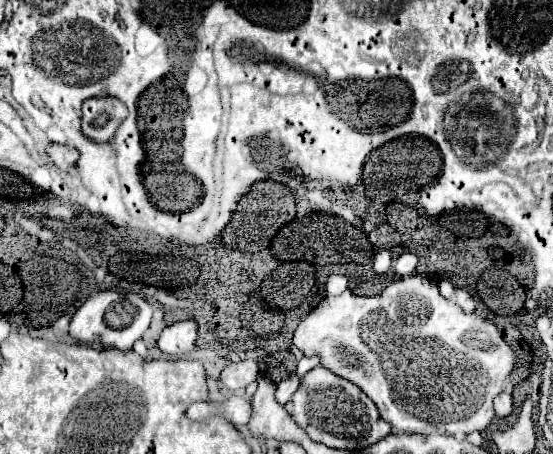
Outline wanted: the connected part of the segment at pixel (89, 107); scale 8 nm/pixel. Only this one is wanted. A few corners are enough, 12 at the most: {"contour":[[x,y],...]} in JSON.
{"contour":[[111,96],[83,104],[83,134],[107,142],[127,106]]}

